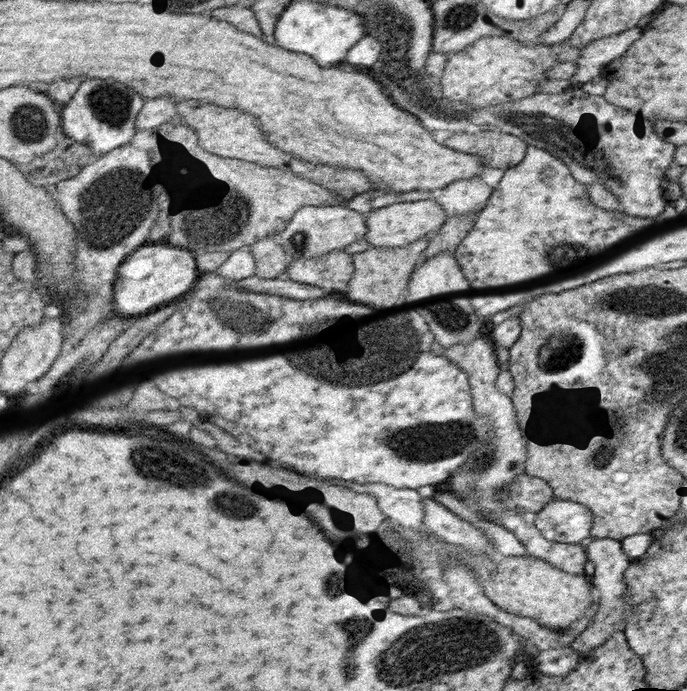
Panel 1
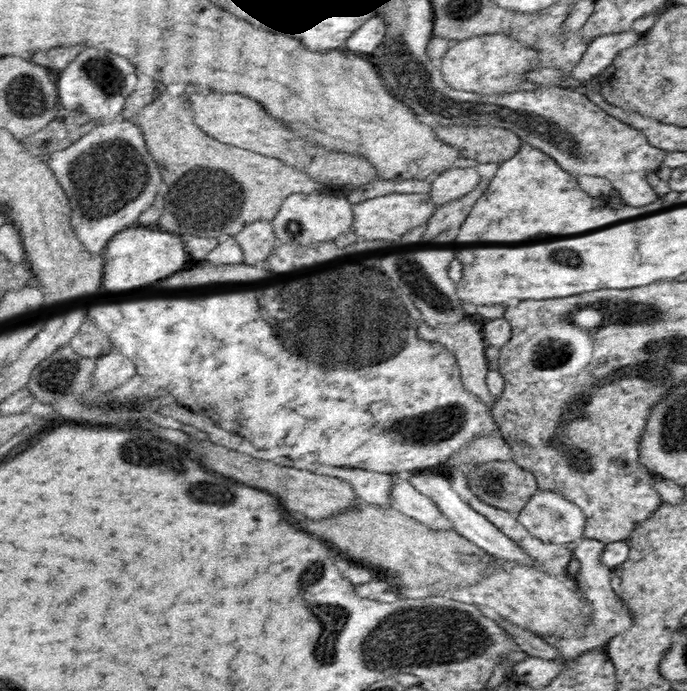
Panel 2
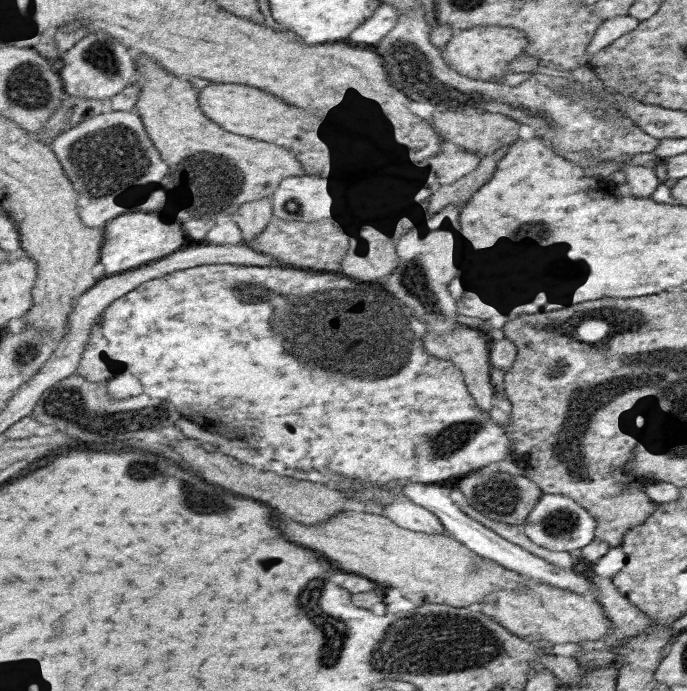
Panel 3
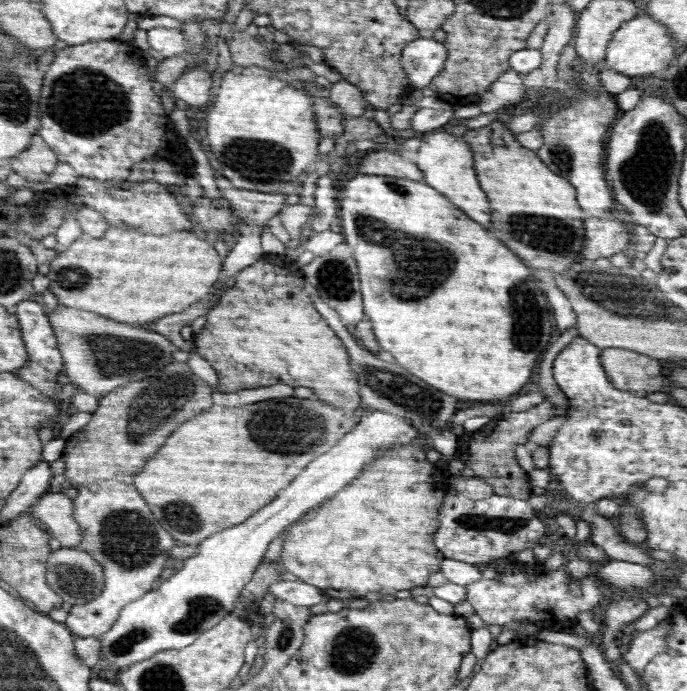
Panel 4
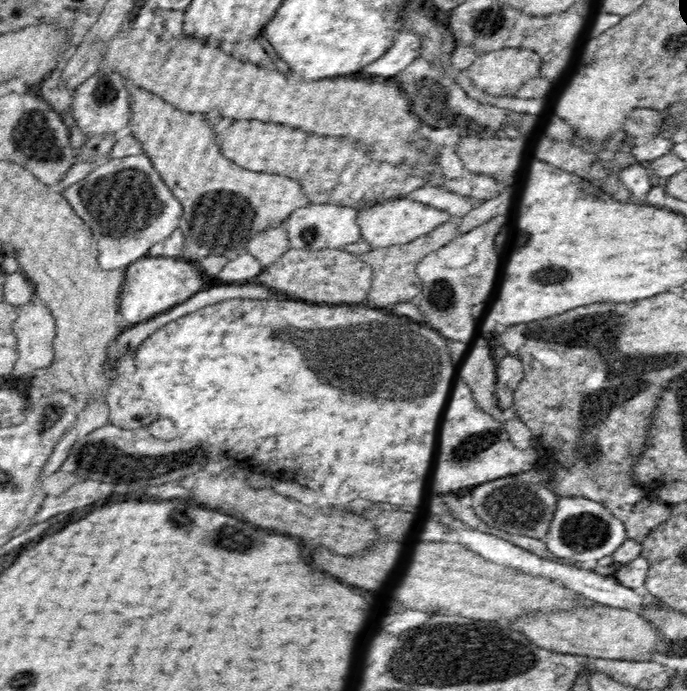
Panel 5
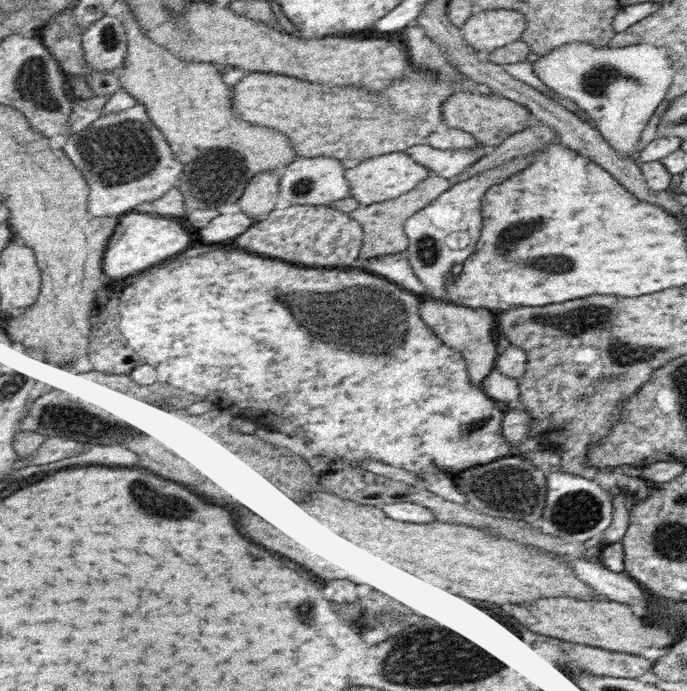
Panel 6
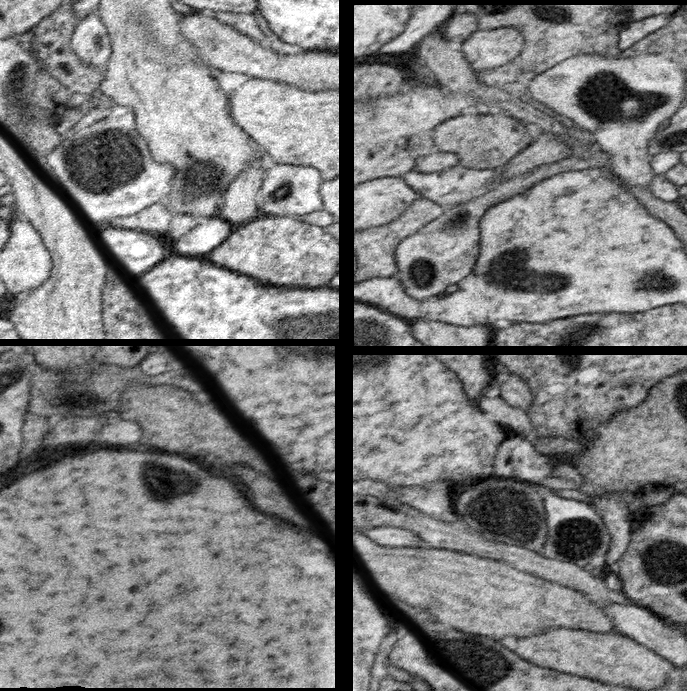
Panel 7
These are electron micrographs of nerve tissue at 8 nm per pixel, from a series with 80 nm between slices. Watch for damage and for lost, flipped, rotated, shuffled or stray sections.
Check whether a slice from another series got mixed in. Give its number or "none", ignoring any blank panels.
4

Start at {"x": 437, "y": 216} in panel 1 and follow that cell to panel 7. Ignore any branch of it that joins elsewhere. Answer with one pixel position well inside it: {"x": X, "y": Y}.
{"x": 375, "y": 204}

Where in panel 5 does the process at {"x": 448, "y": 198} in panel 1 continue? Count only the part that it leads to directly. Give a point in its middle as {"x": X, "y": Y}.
{"x": 479, "y": 188}

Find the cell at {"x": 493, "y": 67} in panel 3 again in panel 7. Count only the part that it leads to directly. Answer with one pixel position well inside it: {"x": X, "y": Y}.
{"x": 483, "y": 50}

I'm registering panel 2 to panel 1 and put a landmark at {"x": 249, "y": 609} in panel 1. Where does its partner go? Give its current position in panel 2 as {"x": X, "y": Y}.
{"x": 226, "y": 593}

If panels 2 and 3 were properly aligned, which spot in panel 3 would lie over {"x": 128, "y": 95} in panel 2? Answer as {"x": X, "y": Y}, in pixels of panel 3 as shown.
{"x": 126, "y": 85}

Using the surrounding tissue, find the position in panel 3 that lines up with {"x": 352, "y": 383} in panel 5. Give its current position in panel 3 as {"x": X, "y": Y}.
{"x": 323, "y": 351}

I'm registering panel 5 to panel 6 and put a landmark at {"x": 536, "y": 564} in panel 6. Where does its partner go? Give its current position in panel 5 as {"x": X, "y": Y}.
{"x": 551, "y": 583}

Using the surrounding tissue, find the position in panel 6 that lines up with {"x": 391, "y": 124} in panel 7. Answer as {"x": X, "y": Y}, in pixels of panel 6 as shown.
{"x": 397, "y": 100}

